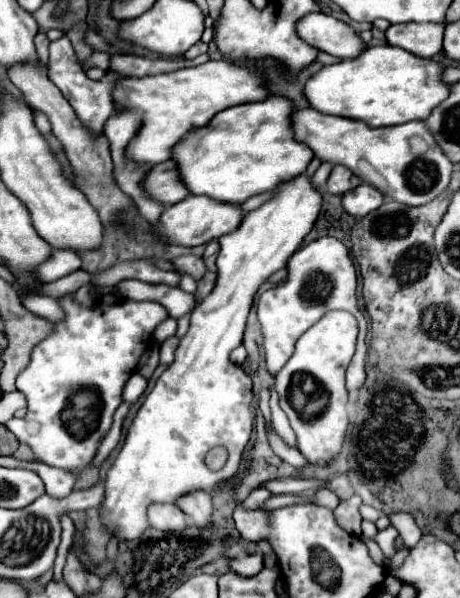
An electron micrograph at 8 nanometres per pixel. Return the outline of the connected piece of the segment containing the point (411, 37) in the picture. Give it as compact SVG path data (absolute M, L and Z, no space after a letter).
M402 23L390 25L386 39L394 47L402 47L412 55L430 59L442 51L442 33L444 25L438 23Z

